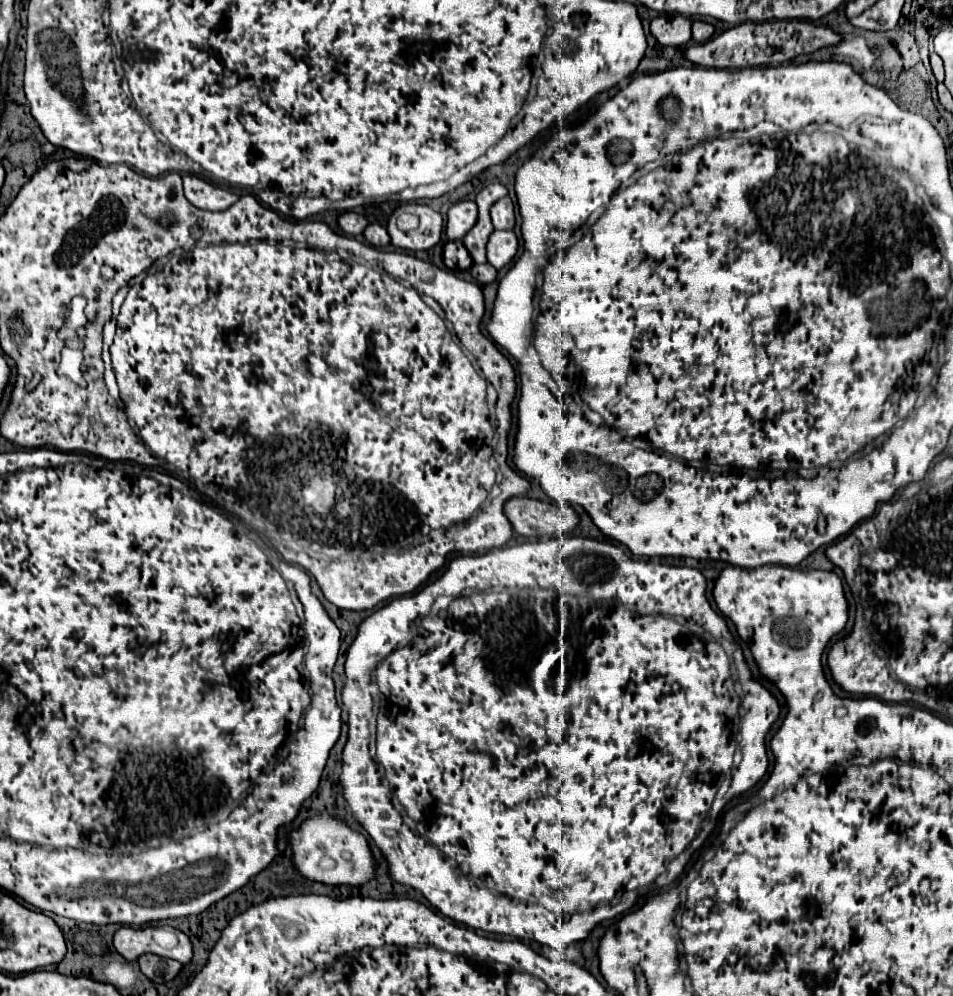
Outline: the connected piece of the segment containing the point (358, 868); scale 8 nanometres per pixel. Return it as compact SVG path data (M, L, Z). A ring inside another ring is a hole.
M315 815L305 821L291 833L291 849L297 871L311 881L321 881L327 885L363 885L375 873L375 861L367 839L333 817Z

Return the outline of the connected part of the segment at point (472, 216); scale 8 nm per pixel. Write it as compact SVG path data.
M459 201L451 205L447 211L447 225L445 225L445 235L449 239L461 239L469 227L477 221L477 205L475 201Z

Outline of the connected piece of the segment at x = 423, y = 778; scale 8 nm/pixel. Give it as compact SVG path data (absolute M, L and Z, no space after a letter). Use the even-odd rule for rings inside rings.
M565 535L548 541L533 537L522 543L491 549L483 555L459 555L449 561L447 571L439 579L425 585L421 591L396 597L383 609L369 615L359 625L357 637L347 651L347 681L341 691L341 699L349 709L349 739L343 749L343 767L339 781L349 813L353 821L363 827L365 835L375 843L375 847L383 853L389 879L417 889L435 909L439 909L451 921L463 923L471 929L509 935L515 939L529 939L557 951L565 951L569 945L587 939L589 933L603 921L629 911L631 903L621 899L625 891L635 891L639 887L651 885L661 873L667 871L669 861L673 861L701 831L701 821L711 809L711 803L719 789L719 781L733 767L741 699L735 693L725 693L725 683L731 679L731 659L715 641L719 637L731 639L731 633L725 619L719 617L717 611L713 611L707 599L707 579L701 571L691 567L637 561L625 555L625 551L613 543ZM499 587L501 593L477 595L479 599L483 599L485 613L471 613L471 623L455 623L447 611L434 613L437 614L435 617L423 617L419 623L415 623L419 616L433 615L431 610L435 597L450 596L454 599L457 595ZM601 599L613 599L619 603L597 607L597 601ZM671 615L685 615L689 623L697 623L697 631L695 625L685 627L685 623L677 623L677 619L673 619ZM373 671L375 683L387 699L387 707L377 713L377 763L385 769L385 779L389 781L391 791L387 785L381 785L377 763L371 759L367 747L369 721L365 715L371 715L373 711L373 699L369 691L373 683ZM391 797L397 797L407 815L417 823L417 831L423 833L423 837L431 841L431 845L421 841L417 833L403 823L401 815L391 803Z

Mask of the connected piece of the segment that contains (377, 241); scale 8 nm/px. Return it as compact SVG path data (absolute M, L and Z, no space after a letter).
M377 223L367 225L365 231L363 231L363 237L365 237L365 241L367 241L369 245L375 245L375 247L385 247L385 245L389 245L389 235L387 235L385 227L381 227L381 225L377 225Z

